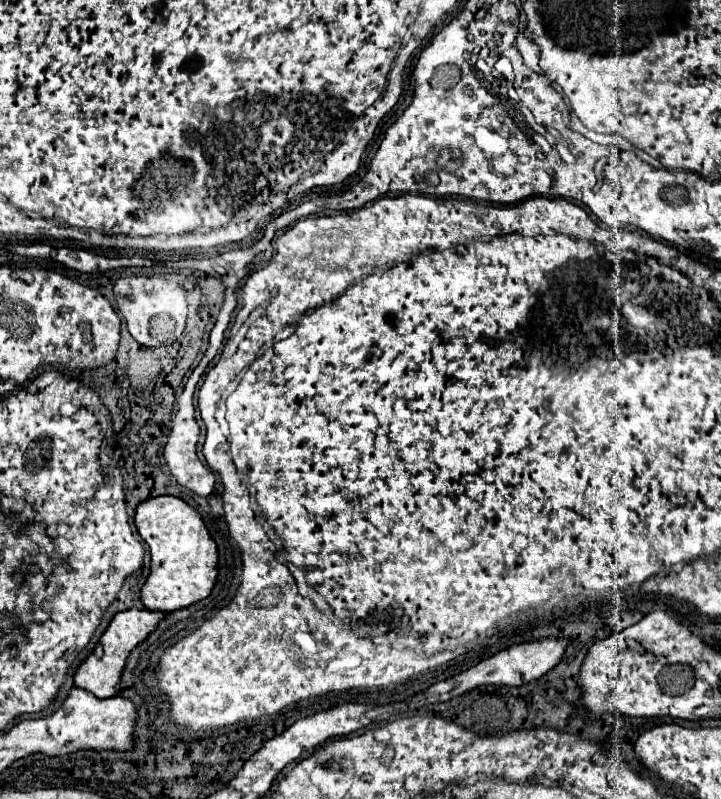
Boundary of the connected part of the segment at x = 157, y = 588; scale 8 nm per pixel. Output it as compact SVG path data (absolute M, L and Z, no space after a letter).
M163 495L137 505L135 525L151 549L151 567L141 587L141 603L149 611L173 611L205 599L217 579L217 545L209 537L201 515L179 497Z

